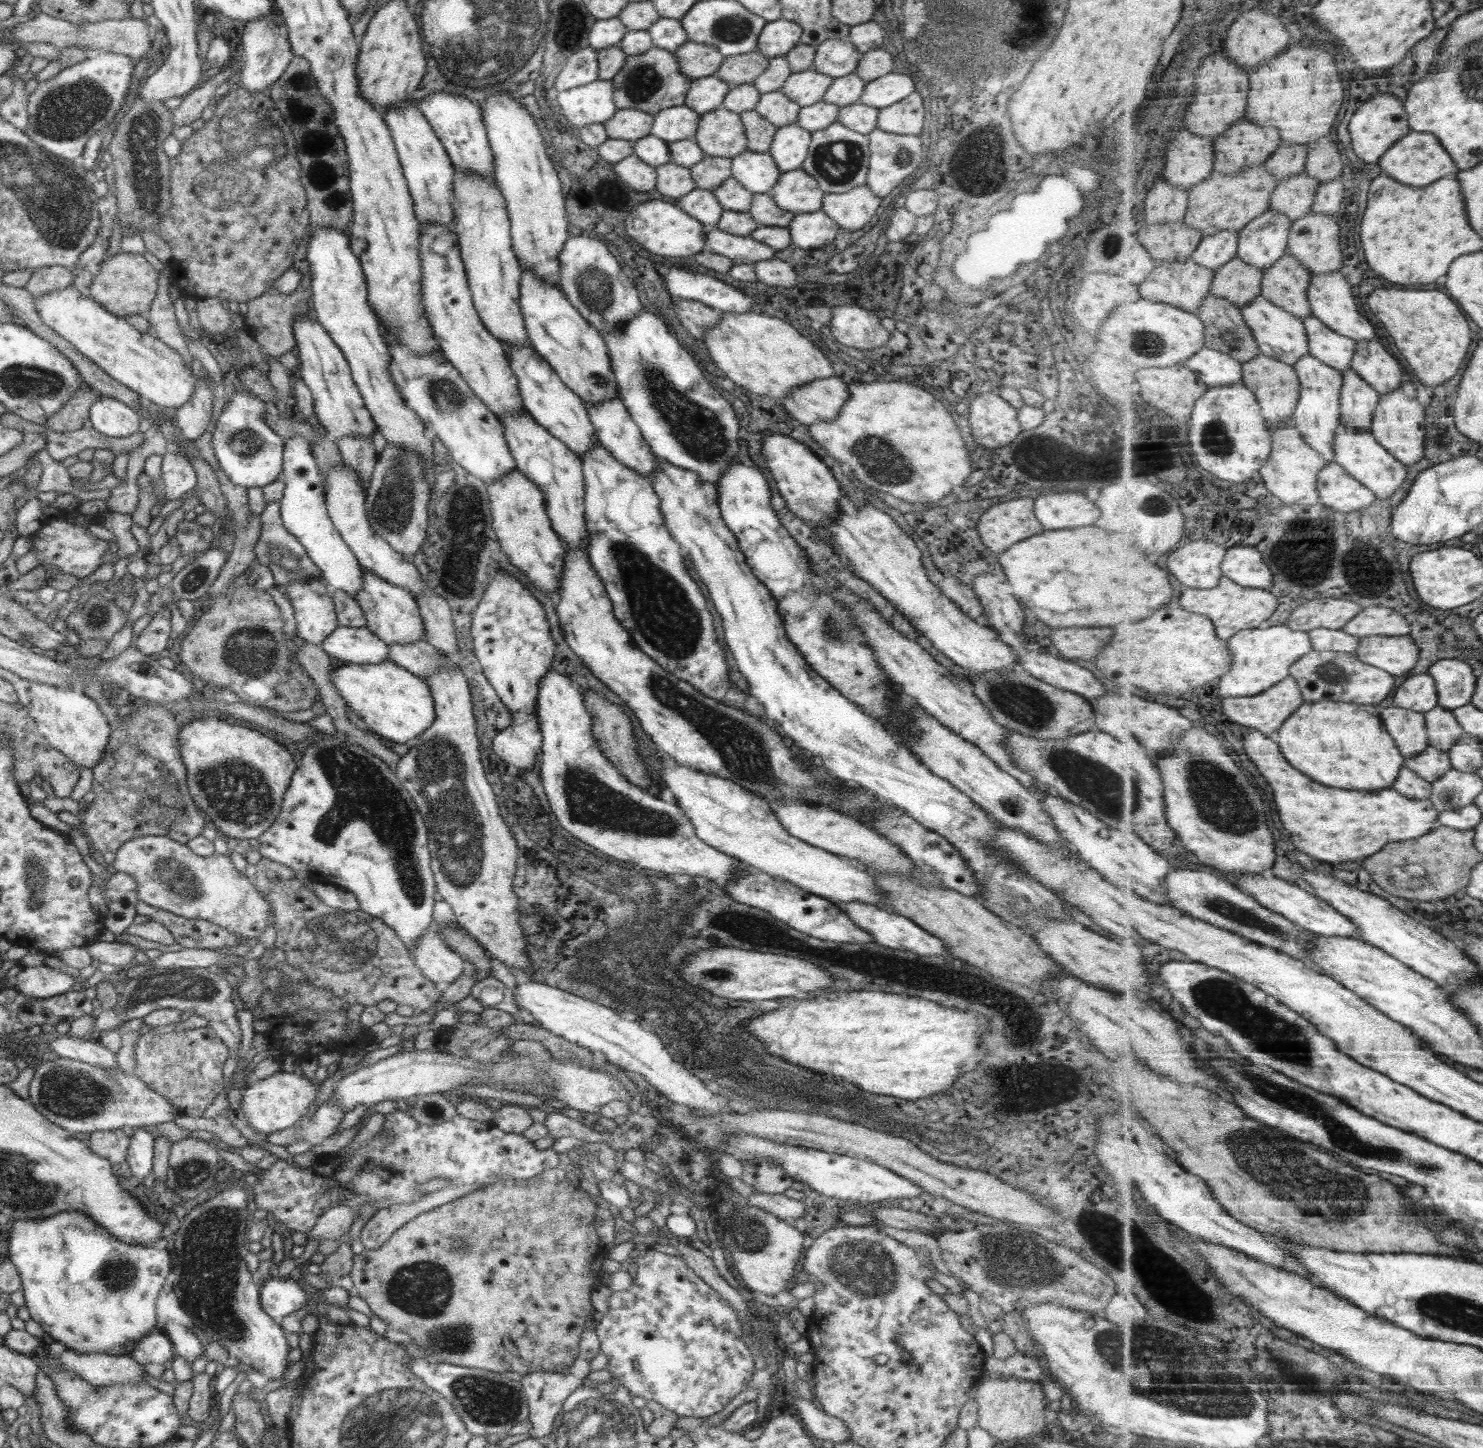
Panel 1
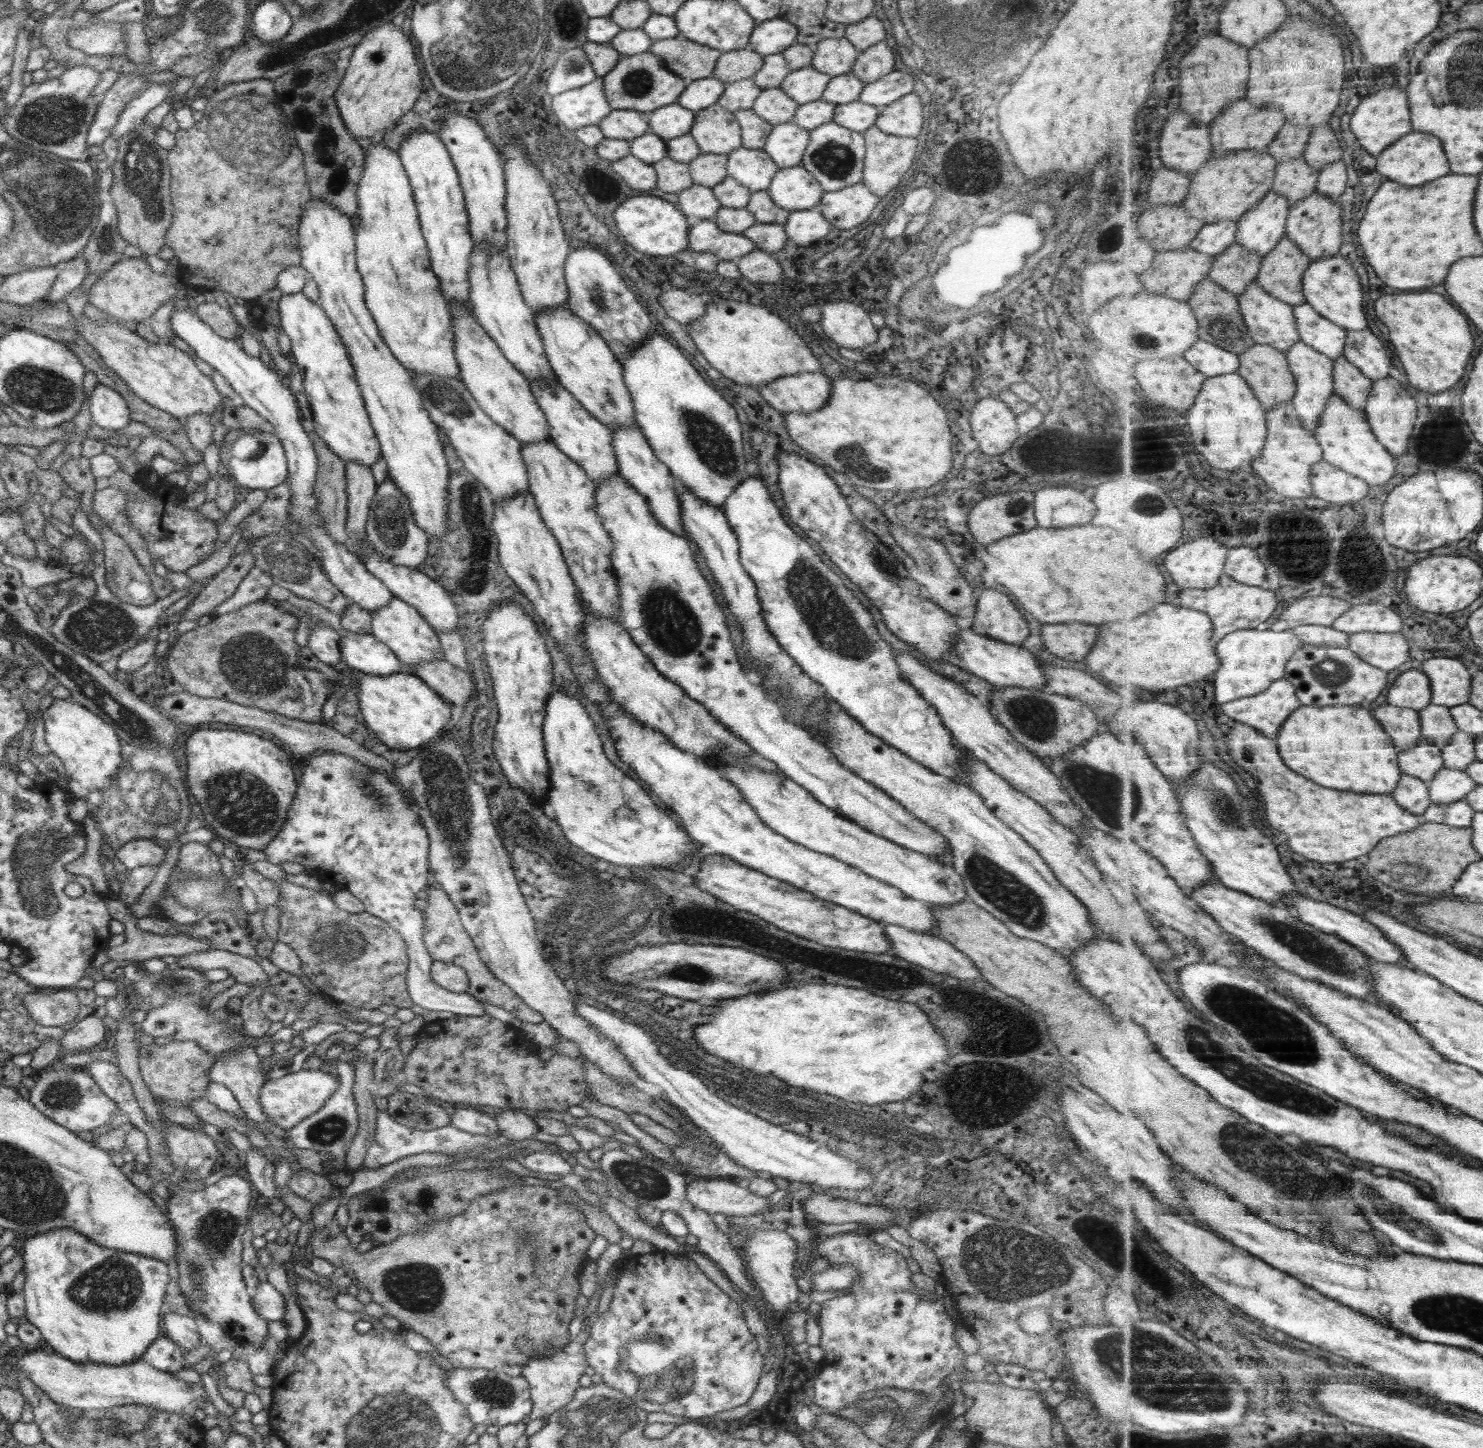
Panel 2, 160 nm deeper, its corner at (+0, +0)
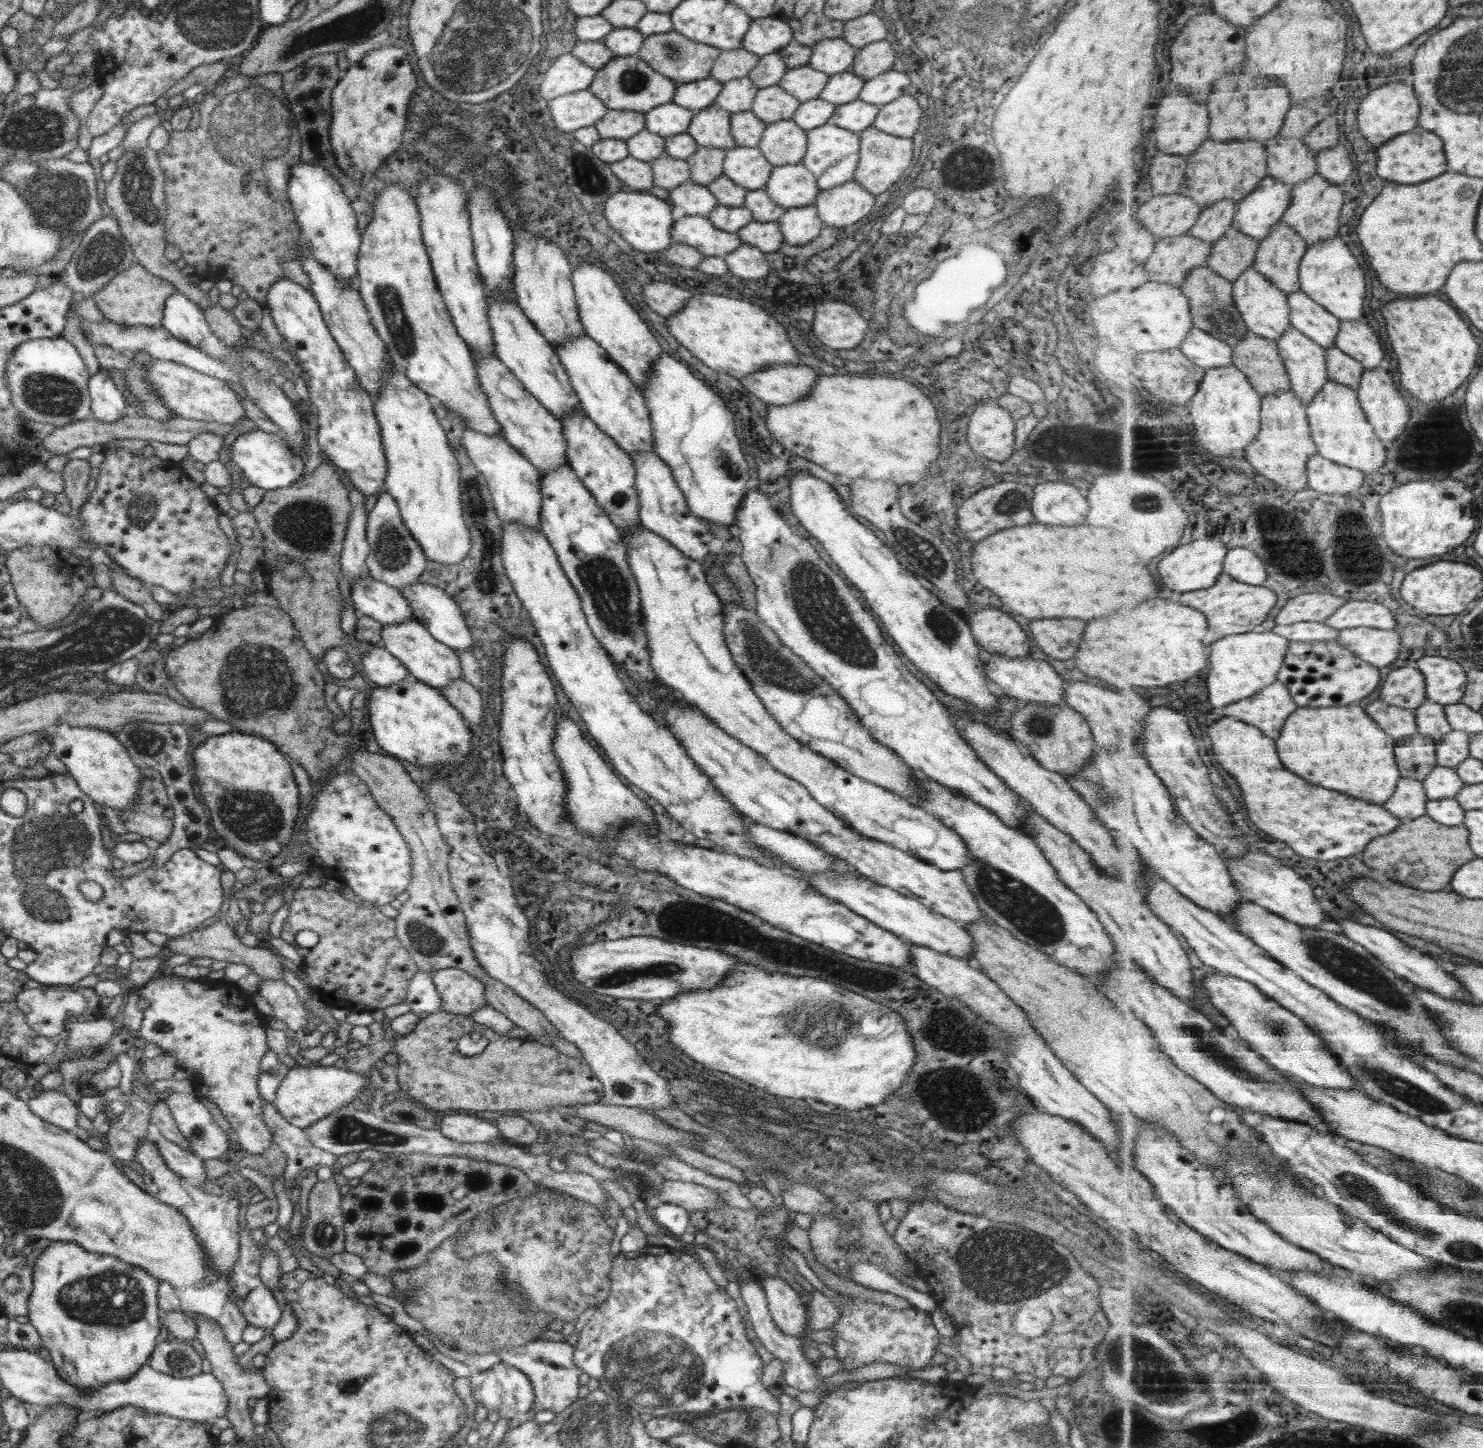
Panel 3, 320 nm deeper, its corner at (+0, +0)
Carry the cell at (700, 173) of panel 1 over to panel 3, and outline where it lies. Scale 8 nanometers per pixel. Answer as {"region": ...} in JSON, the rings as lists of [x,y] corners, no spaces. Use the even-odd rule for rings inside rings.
{"region":[[[698,147],[685,161],[690,167],[691,180],[696,184],[709,185],[713,180],[723,175],[723,160],[725,149]]]}

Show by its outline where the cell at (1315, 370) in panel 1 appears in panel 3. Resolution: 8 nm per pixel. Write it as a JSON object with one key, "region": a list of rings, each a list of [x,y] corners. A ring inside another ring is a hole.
{"region":[[[1296,327],[1278,344],[1291,373],[1293,389],[1309,405],[1331,381],[1327,363],[1328,349]]]}

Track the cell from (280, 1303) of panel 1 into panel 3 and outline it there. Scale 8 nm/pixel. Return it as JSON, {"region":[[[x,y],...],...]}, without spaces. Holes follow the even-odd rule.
{"region":[[[264,1284],[248,1293],[239,1304],[240,1313],[248,1325],[258,1328],[274,1328],[281,1317],[281,1307],[272,1295],[272,1290]]]}

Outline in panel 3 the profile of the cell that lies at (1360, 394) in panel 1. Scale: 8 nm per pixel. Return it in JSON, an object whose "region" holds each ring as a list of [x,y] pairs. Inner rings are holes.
{"region":[[[1336,345],[1328,349],[1327,363],[1331,381],[1348,385],[1356,390],[1360,388],[1367,368],[1355,356],[1344,352],[1344,349]]]}

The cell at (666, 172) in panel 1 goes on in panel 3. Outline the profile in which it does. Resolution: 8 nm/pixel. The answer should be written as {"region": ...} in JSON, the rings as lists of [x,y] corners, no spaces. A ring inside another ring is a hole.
{"region":[[[662,154],[649,163],[653,170],[653,186],[660,186],[660,188],[671,191],[680,184],[691,180],[690,167],[685,160]]]}

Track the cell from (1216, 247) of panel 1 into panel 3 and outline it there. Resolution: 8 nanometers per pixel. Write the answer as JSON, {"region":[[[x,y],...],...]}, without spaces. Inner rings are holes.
{"region":[[[1232,199],[1219,200],[1215,206],[1203,210],[1204,214],[1200,216],[1197,225],[1189,233],[1197,239],[1216,244],[1229,228],[1234,227],[1237,210],[1238,204]]]}

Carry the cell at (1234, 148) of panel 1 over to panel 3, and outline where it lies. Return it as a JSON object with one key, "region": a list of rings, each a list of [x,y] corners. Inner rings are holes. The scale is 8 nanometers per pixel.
{"region":[[[1246,72],[1226,75],[1216,85],[1216,96],[1208,102],[1212,108],[1211,138],[1214,140],[1260,140],[1266,142],[1279,136],[1292,110],[1290,90],[1286,86],[1276,84],[1276,80],[1254,78]]]}

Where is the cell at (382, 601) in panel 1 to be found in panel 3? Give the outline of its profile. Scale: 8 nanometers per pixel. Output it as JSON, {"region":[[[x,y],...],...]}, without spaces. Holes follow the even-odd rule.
{"region":[[[416,618],[406,623],[382,626],[381,640],[380,644],[404,664],[409,674],[428,684],[428,687],[440,691],[440,689],[448,687],[452,680],[462,676],[456,652],[439,640],[432,638],[432,635],[420,622],[416,621]]]}

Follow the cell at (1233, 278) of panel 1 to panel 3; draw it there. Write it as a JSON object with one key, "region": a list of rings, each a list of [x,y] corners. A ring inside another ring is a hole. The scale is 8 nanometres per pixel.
{"region":[[[1236,227],[1229,228],[1213,245],[1215,251],[1211,254],[1208,266],[1235,282],[1246,269],[1255,266],[1260,245],[1261,242],[1257,238]]]}

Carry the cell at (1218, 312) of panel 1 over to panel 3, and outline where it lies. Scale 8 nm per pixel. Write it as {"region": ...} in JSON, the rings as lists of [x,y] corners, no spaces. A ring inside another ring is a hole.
{"region":[[[1206,264],[1195,268],[1182,287],[1190,297],[1196,327],[1220,337],[1220,340],[1234,348],[1250,336],[1251,328],[1243,319],[1243,313],[1236,304],[1235,283],[1228,280],[1228,277],[1222,276],[1216,269]]]}

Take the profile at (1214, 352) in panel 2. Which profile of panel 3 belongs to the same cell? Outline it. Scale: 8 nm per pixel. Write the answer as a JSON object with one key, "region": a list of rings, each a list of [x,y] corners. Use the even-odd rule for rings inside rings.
{"region":[[[1195,327],[1181,347],[1182,352],[1205,369],[1235,364],[1235,349],[1220,337]]]}

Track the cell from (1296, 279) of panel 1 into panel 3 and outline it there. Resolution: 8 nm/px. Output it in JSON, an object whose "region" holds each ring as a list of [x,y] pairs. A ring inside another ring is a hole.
{"region":[[[1280,221],[1261,242],[1255,267],[1288,294],[1302,291],[1301,267],[1309,250],[1308,241],[1292,225]]]}

